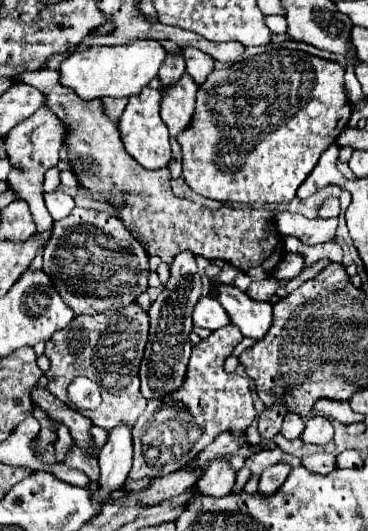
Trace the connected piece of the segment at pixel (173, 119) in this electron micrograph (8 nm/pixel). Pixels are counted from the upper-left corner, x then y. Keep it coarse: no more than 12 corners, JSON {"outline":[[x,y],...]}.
{"outline":[[184,72],[174,88],[158,78],[160,116],[170,136],[184,132],[196,104],[196,82]]}

